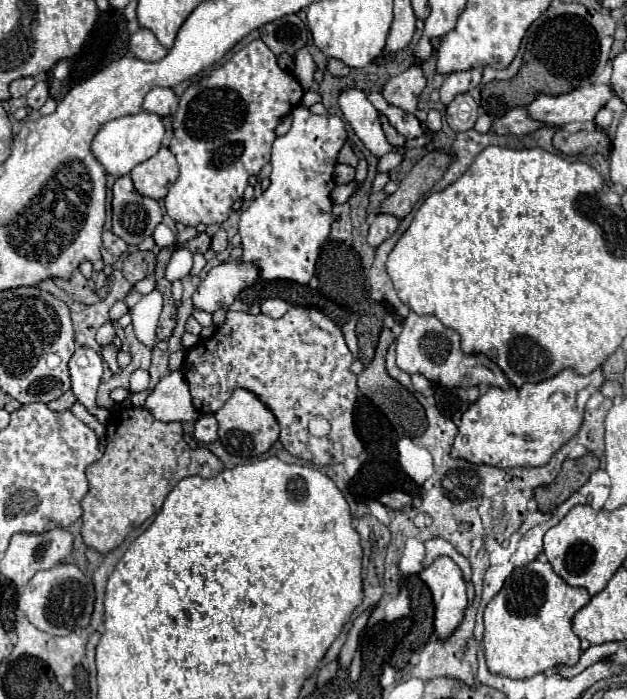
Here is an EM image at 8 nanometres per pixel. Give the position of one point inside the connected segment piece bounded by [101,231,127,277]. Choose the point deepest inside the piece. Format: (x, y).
(114, 246)

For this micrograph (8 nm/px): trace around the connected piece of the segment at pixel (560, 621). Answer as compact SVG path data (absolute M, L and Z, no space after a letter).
M539 559L515 569L507 579L503 589L485 607L485 637L483 649L487 667L491 673L501 673L511 679L527 679L539 671L547 671L559 665L575 665L581 655L581 639L571 629L573 615L587 605L591 595L583 587L567 585L551 567L551 563L541 563Z

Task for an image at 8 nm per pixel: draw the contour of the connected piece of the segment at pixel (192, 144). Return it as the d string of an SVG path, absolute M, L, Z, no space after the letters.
M255 39L243 49L239 49L223 67L209 71L205 77L193 81L179 99L179 109L173 115L173 139L169 149L175 153L179 163L179 177L169 187L165 197L167 215L187 227L199 223L213 225L223 223L233 211L233 203L243 197L247 181L251 175L259 175L261 167L271 159L271 145L275 141L275 129L279 121L301 105L303 87L297 77L281 69L273 51Z

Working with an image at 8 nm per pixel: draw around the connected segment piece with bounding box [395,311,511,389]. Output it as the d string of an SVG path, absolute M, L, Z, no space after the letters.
M409 313L403 321L401 335L397 337L397 367L405 373L421 373L431 383L446 388L473 387L473 385L491 385L507 389L511 383L495 361L483 353L463 353L459 347L459 333L445 327L437 317L423 317Z

